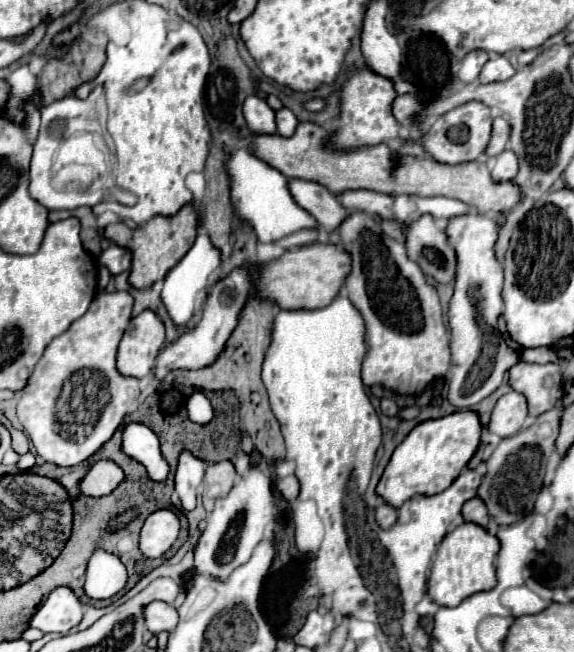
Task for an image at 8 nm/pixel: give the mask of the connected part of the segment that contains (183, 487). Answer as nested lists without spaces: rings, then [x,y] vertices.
[[[183,451],[179,455],[179,467],[175,473],[175,491],[185,511],[191,511],[195,507],[197,487],[201,485],[203,475],[205,475],[205,461],[201,461],[189,451]]]

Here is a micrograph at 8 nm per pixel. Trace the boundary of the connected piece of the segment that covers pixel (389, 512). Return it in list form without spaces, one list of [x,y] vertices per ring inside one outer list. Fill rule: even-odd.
[[[383,503],[383,505],[377,509],[377,513],[375,513],[375,519],[377,519],[379,527],[383,527],[383,529],[387,529],[387,527],[393,527],[393,525],[397,523],[397,511],[395,511],[391,505]]]

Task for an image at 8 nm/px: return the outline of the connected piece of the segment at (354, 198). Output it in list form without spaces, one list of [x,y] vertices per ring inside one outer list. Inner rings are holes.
[[[355,189],[355,191],[345,191],[339,195],[341,205],[349,211],[365,211],[365,213],[375,213],[381,219],[393,219],[391,207],[393,199],[389,195],[377,193],[377,191],[365,191],[365,189]]]

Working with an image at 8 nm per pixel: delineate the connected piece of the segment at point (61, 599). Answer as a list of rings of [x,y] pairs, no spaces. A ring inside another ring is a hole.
[[[57,587],[49,593],[43,607],[31,619],[31,627],[45,633],[67,633],[83,619],[83,603],[69,587]]]

